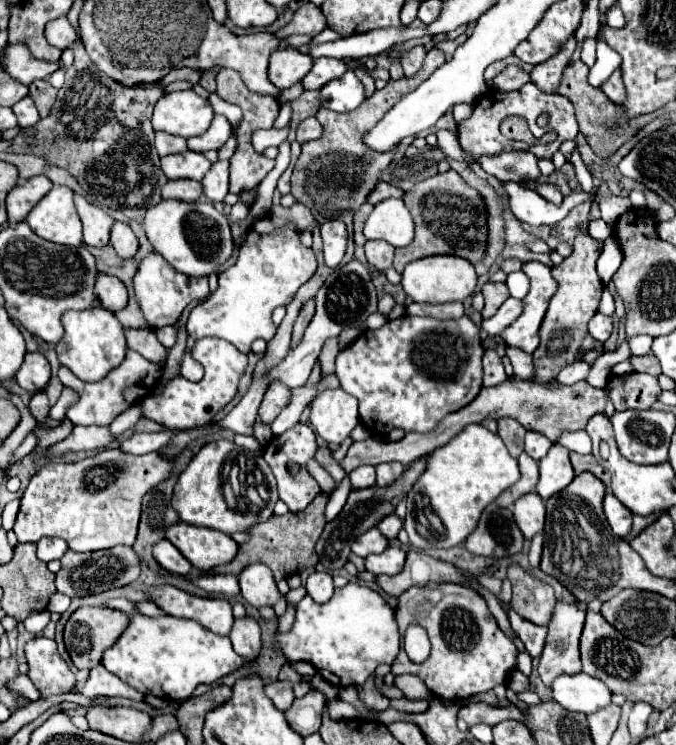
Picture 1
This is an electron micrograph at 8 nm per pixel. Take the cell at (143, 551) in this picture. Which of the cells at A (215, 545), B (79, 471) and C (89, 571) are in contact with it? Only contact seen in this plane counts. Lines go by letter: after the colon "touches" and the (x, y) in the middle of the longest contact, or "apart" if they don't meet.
A: touches (170, 527)
B: touches (144, 497)
C: touches (135, 553)

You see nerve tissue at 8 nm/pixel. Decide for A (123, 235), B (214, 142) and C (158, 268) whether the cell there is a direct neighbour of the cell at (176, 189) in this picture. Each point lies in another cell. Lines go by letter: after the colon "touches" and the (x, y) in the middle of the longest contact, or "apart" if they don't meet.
A: apart
B: apart
C: apart

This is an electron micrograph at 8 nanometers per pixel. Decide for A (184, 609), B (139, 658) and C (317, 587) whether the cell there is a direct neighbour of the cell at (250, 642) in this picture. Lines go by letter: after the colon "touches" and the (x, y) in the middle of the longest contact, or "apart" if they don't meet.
A: touches (232, 627)
B: touches (234, 649)
C: apart

